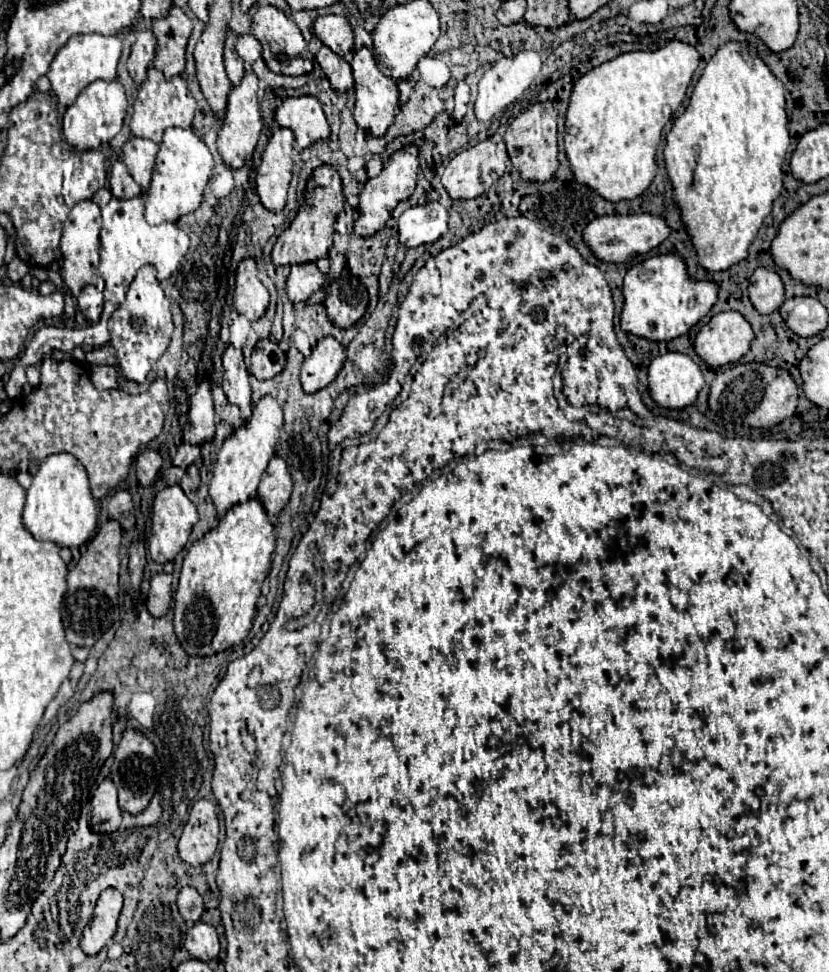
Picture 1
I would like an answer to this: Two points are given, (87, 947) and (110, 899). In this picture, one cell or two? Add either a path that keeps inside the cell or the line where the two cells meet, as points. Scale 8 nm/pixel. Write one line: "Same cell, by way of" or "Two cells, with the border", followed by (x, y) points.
Same cell, by way of (108, 926)

